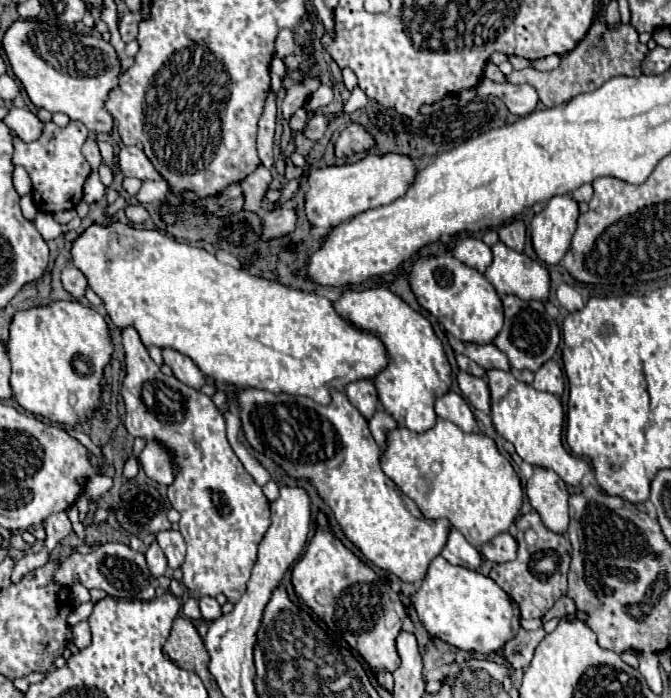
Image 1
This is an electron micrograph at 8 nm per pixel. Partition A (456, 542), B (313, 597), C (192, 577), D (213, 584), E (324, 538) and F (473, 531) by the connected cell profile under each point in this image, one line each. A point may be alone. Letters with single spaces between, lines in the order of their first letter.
A
B E
C D
F

